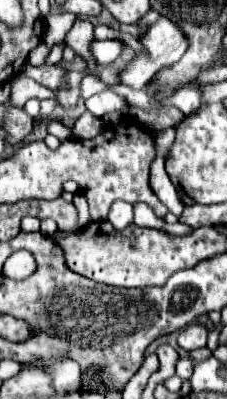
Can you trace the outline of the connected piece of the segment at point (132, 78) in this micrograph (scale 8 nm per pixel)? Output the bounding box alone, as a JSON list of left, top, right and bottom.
[121,18,189,90]

